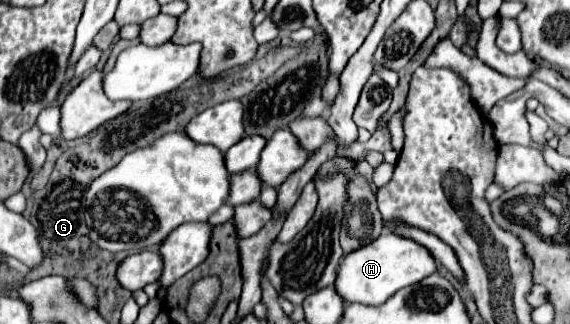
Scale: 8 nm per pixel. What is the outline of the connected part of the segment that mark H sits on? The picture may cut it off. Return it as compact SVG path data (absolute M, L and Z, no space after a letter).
M385 233L379 239L375 239L373 243L369 243L361 249L349 253L347 257L343 257L341 267L337 271L337 279L335 279L335 289L349 303L381 305L383 301L387 301L387 297L393 297L399 289L409 287L413 283L419 283L433 273L437 273L437 261L431 257L431 251L427 247L419 245L417 241L411 241L409 237L397 237L397 233Z

